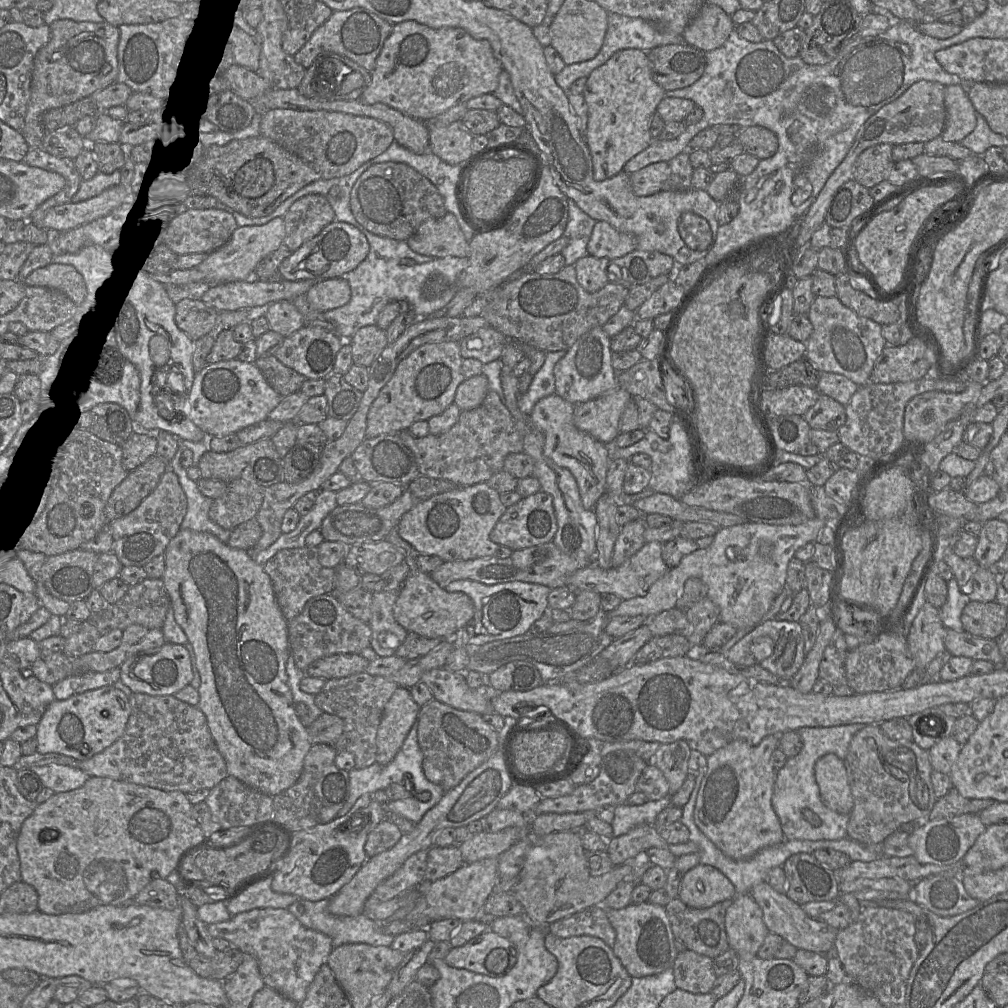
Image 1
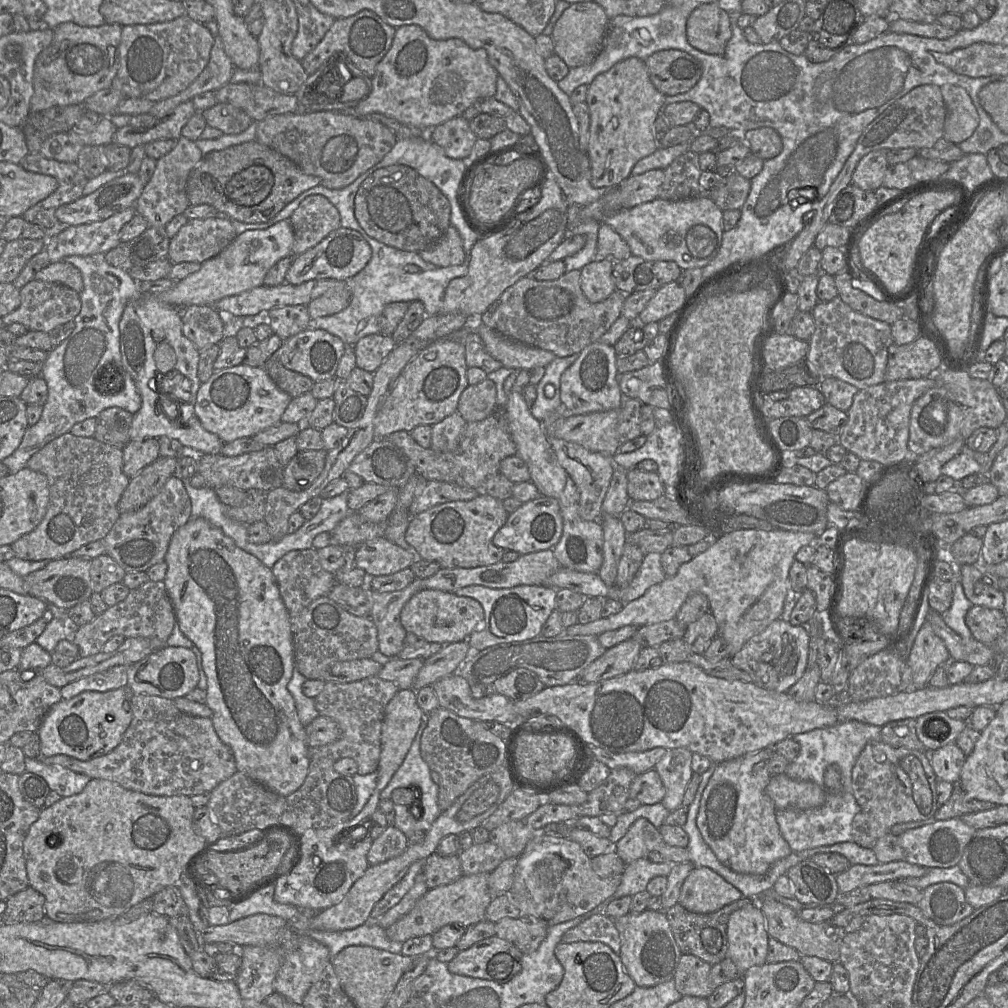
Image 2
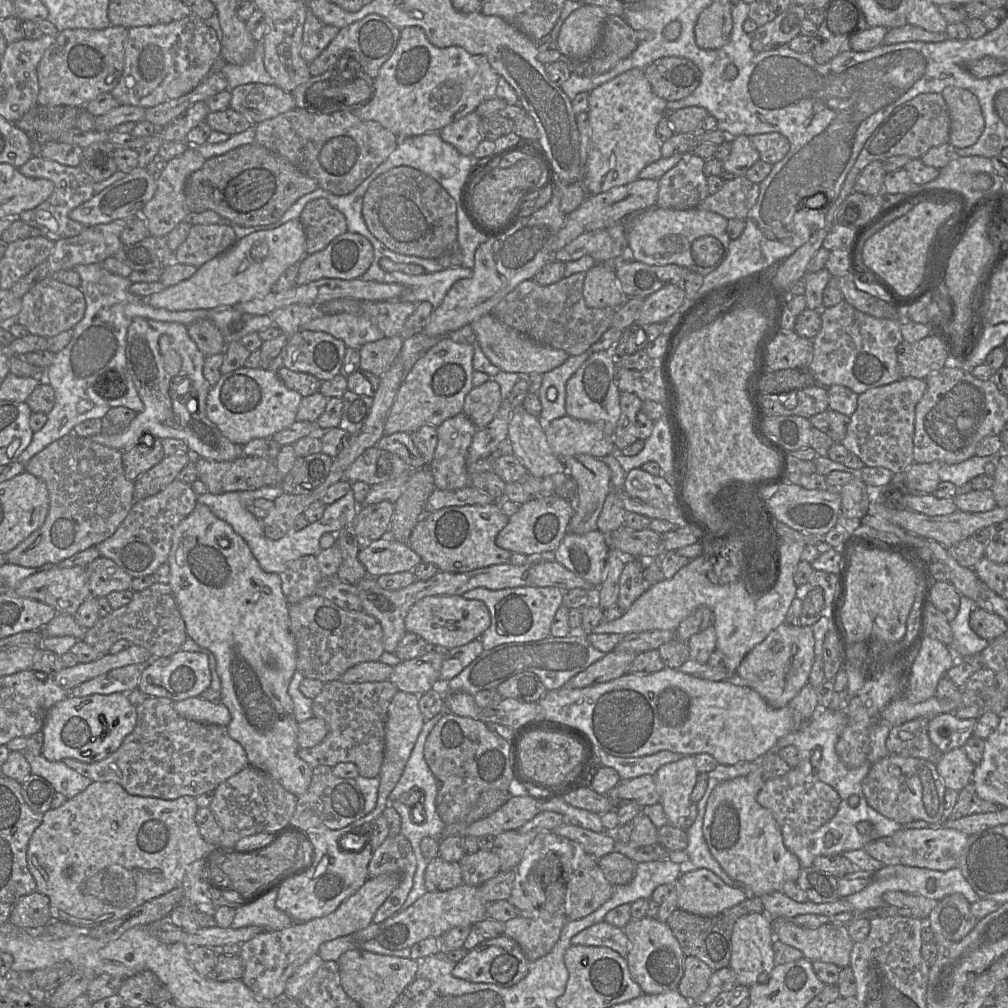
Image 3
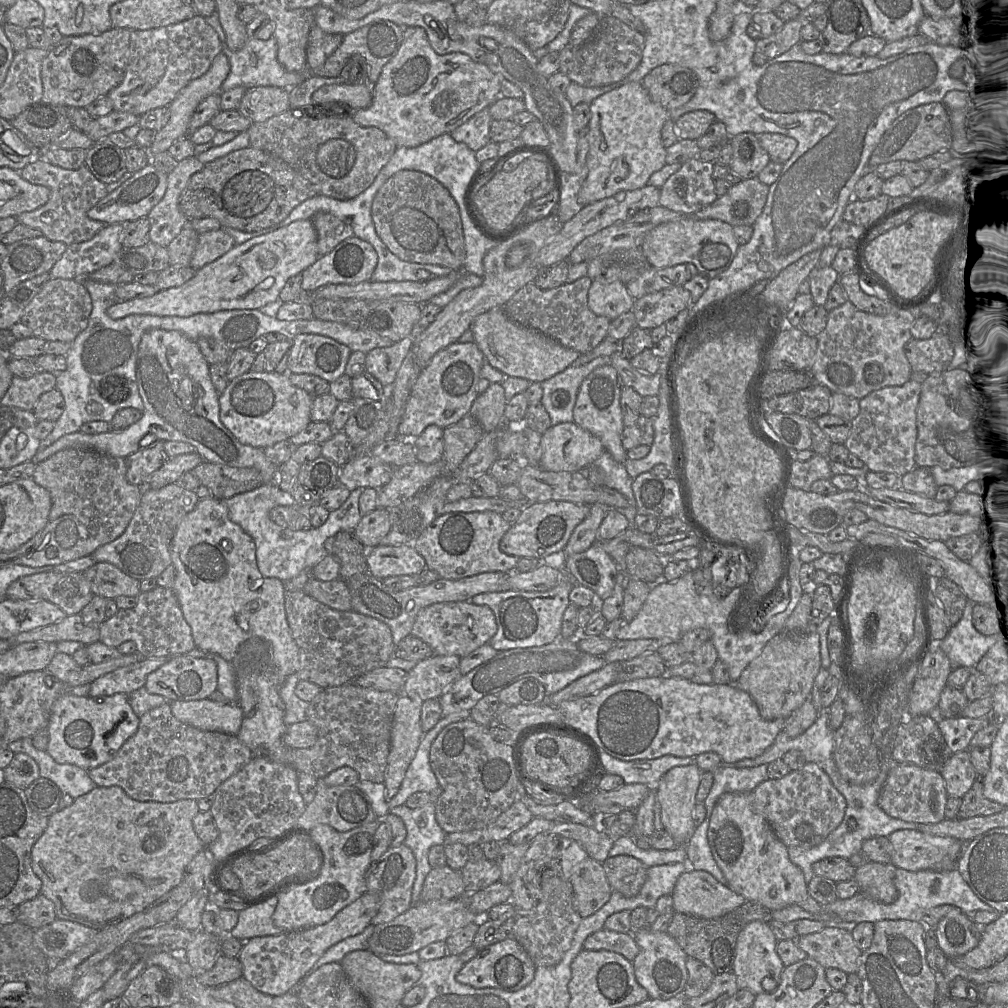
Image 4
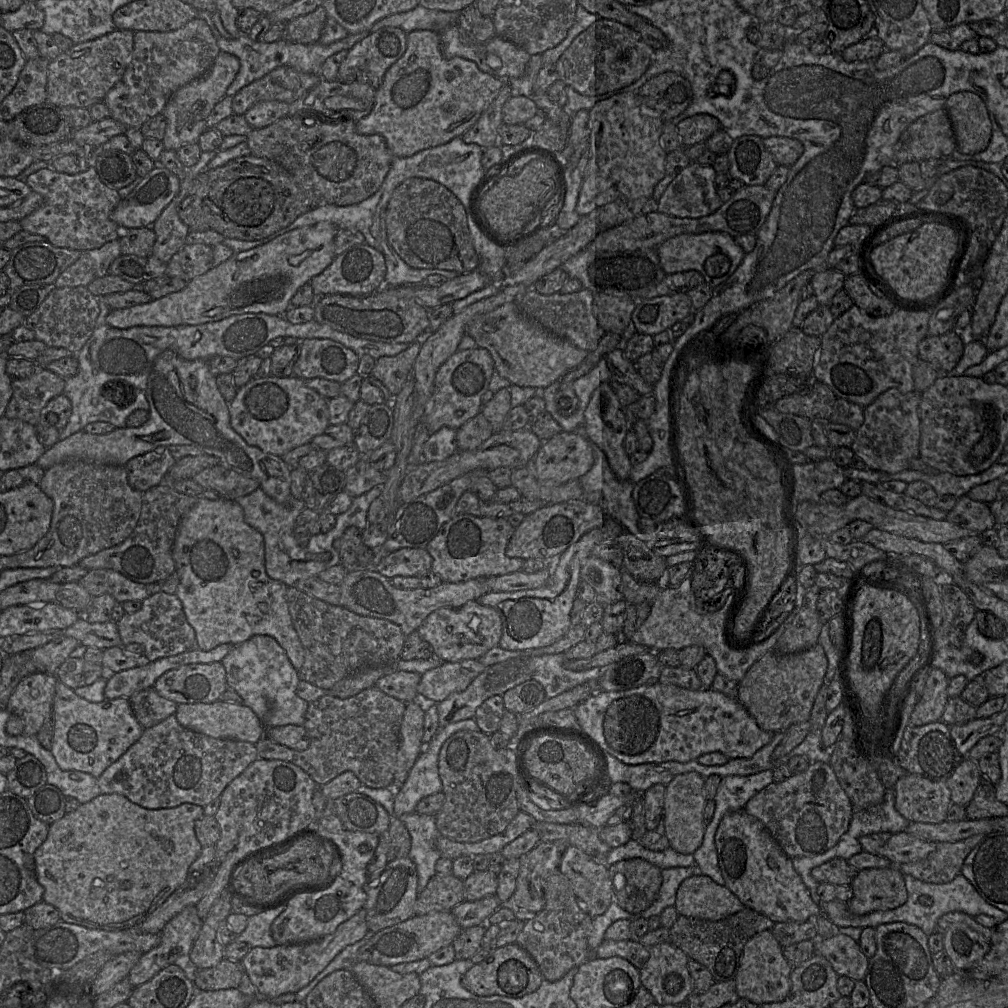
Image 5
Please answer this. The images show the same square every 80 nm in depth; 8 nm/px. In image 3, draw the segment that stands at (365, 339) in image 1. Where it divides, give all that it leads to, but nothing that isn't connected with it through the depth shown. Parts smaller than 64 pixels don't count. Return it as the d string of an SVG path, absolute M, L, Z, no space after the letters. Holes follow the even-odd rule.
M396 335L364 344L359 349L360 369L380 377L397 359L403 341L403 338Z

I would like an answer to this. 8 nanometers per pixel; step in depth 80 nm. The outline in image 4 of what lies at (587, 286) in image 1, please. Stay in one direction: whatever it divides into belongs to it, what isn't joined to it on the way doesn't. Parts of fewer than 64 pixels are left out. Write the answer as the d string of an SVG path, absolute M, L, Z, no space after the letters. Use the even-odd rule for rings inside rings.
M593 280L588 291L588 306L596 315L611 321L633 310L634 299L620 281Z

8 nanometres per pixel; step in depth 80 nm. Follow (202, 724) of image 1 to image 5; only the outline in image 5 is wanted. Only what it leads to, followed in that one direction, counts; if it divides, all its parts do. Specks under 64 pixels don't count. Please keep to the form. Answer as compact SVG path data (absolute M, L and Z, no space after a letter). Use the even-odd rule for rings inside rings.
M171 715L160 723L144 729L141 737L97 778L97 783L102 794L121 794L147 809L173 808L183 803L204 807L219 799L226 786L256 759L258 754L253 743L213 738L191 731L184 728L176 717Z

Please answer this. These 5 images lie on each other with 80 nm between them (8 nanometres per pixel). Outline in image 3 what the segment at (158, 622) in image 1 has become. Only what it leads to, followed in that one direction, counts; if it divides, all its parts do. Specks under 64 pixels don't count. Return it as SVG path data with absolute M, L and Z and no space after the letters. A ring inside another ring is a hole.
M153 583L150 587L134 592L130 603L99 618L87 629L84 642L96 651L107 654L118 640L125 639L149 651L153 658L168 657L181 650L188 638L185 623L178 610L174 594L168 584Z

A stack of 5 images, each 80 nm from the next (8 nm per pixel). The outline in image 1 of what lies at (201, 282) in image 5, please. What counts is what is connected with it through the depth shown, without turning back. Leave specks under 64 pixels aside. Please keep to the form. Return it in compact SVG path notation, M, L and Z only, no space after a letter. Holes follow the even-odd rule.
M274 218L264 225L237 227L230 239L220 248L209 253L207 258L196 268L204 274L204 282L184 285L189 291L189 299L199 299L208 288L237 281L256 281L255 269L258 263L270 253L277 250L285 236L282 218Z

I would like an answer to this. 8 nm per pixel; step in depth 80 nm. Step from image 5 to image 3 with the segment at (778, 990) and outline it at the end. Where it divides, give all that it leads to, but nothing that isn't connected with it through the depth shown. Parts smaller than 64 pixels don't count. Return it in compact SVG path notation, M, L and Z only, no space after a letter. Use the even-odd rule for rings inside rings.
M752 913L737 919L731 937L730 967L738 984L750 987L758 983L760 974L770 974L775 966L774 939L767 914Z

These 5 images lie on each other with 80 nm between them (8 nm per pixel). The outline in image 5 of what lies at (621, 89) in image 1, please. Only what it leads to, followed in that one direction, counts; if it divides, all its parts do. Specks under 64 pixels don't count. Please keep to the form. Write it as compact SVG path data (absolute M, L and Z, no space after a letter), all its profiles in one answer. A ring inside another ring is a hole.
M636 92L616 94L598 101L589 110L589 160L578 195L576 212L580 216L615 200L629 201L653 196L656 184L666 175L667 152L661 143L664 122L643 106Z

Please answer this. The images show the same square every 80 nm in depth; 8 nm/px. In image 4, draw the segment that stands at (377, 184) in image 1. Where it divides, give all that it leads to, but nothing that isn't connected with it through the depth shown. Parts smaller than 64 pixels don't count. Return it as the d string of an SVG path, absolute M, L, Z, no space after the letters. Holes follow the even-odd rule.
M413 170L396 172L378 189L371 216L379 238L401 260L463 271L466 252L459 208L433 177Z

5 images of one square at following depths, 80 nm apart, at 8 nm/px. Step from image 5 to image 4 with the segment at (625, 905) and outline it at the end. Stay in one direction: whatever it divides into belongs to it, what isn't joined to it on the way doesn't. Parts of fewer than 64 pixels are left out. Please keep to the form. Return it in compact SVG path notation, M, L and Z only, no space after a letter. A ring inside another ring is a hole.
M609 856L602 866L612 890L626 898L635 897L647 878L648 867L632 856Z

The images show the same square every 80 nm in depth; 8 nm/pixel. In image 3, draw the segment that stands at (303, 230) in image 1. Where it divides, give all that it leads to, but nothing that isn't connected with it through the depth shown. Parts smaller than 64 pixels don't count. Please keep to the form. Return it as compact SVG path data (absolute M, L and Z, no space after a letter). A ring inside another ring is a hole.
M325 198L309 201L304 206L299 221L306 235L307 255L323 250L333 239L348 232L344 215Z

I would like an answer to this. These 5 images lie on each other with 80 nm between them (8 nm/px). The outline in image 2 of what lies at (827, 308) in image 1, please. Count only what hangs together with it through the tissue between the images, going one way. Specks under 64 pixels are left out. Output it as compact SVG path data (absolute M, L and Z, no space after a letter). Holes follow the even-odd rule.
M839 296L828 302L819 301L811 313L815 322L815 331L808 340L809 350L805 362L820 380L834 377L855 386L859 390L885 381L888 348L894 344L891 325L854 311Z

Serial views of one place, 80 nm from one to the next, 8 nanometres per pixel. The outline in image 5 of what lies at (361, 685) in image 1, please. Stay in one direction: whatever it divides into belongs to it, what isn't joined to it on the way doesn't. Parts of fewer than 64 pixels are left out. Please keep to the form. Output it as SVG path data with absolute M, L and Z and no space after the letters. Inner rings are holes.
M372 687L355 696L341 699L327 692L324 696L309 703L305 715L304 728L310 744L304 751L297 751L263 737L255 745L258 758L282 760L295 764L304 770L318 786L323 786L343 772L350 771L359 781L370 788L392 788L397 752L400 743L400 726L406 703Z

